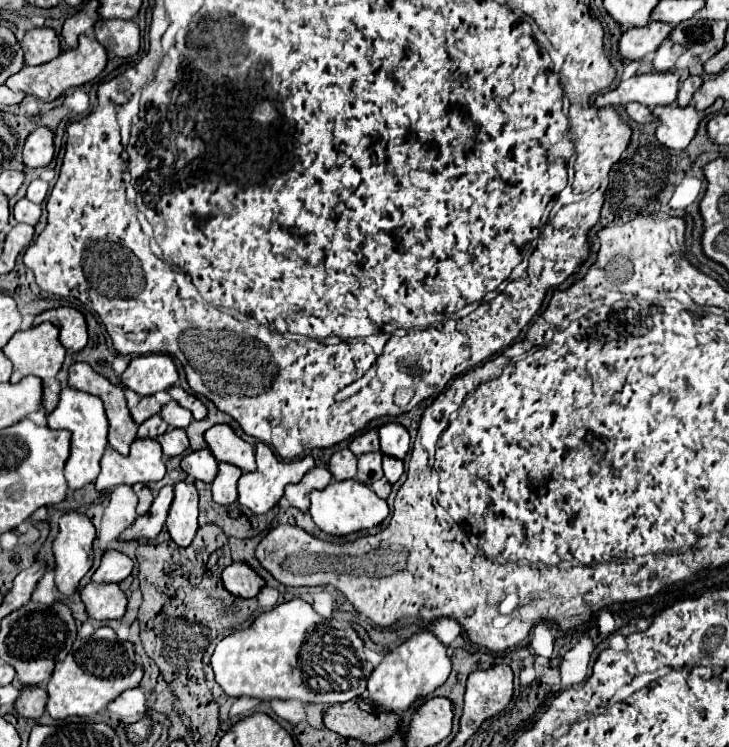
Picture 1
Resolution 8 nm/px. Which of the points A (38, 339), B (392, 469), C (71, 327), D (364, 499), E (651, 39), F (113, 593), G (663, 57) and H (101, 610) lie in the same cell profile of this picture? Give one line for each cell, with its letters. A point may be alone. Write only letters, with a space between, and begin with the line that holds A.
A
B
C
D
E
F H
G

